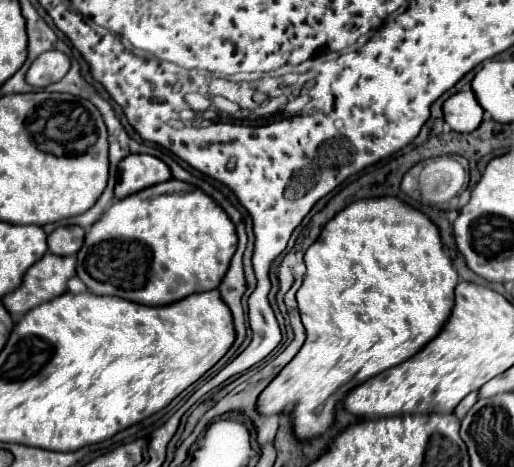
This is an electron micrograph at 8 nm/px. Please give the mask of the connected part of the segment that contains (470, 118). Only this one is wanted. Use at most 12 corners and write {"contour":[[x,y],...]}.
{"contour":[[473,91],[443,103],[451,129],[469,133],[483,119]]}

